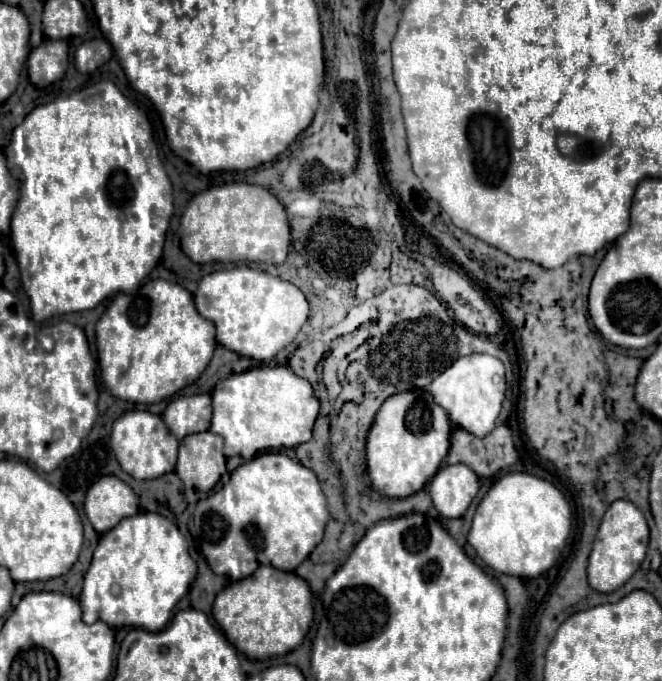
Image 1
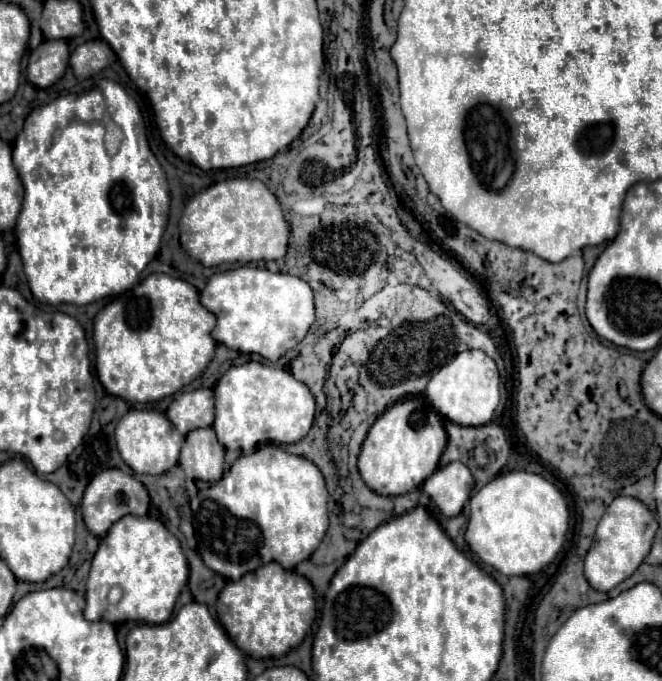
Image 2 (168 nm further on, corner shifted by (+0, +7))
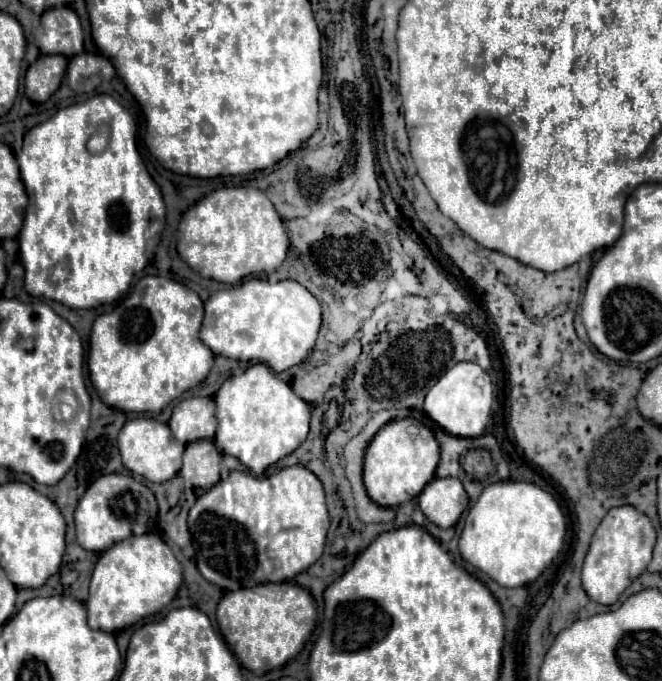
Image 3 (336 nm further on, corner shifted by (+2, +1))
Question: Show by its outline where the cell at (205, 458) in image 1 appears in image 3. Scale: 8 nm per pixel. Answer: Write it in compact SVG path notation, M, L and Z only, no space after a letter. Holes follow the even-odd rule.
M195 441L185 447L183 467L179 475L187 487L209 489L219 481L221 471L221 451L217 451L213 441Z

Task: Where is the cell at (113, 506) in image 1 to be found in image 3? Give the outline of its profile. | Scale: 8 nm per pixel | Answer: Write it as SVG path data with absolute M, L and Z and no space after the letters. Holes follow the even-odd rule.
M103 475L85 491L75 509L77 543L87 551L103 553L131 535L149 533L155 517L157 499L151 489L129 475Z

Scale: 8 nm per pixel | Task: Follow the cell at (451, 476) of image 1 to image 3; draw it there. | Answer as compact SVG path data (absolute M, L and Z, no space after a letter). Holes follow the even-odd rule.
M437 477L429 485L425 485L423 493L419 495L419 507L425 517L443 529L453 527L459 521L461 513L467 509L467 505L469 497L461 481L457 481L455 477Z

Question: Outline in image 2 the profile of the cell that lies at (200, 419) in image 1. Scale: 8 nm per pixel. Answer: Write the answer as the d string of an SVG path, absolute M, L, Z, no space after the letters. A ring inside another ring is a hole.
M195 389L187 393L177 393L167 409L169 421L181 435L193 429L209 427L215 415L215 399L211 389Z

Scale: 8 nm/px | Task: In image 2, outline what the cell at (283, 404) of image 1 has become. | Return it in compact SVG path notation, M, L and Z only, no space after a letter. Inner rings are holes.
M249 361L231 367L215 385L215 423L219 443L225 449L255 451L263 443L297 443L301 441L315 419L315 397L311 389L295 379L291 371Z

